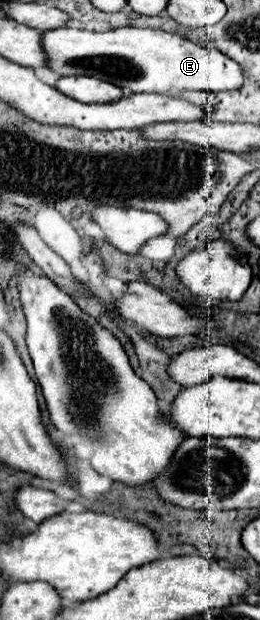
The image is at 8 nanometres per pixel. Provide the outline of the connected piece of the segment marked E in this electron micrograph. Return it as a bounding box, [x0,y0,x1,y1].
[42,27,244,93]

